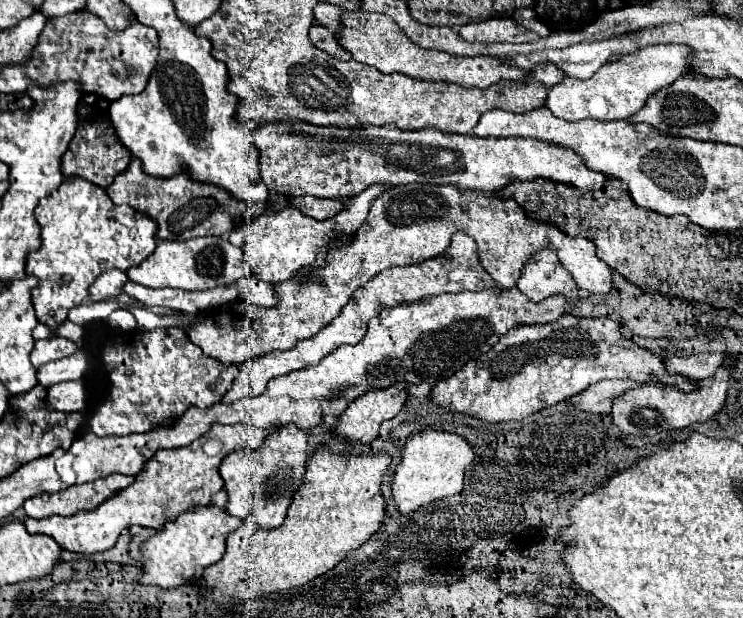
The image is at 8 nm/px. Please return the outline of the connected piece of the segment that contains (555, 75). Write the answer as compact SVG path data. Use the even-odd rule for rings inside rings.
M544 62L544 64L534 66L534 68L530 70L530 74L532 74L536 80L540 80L542 84L546 84L548 88L552 88L554 84L560 84L560 82L566 78L566 74L564 74L558 66L554 66L554 64L550 64L550 62Z

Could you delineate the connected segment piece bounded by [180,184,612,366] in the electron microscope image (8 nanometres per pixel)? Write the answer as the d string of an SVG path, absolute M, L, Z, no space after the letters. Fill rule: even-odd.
M406 184L406 186L394 186L388 188L378 200L372 202L370 214L362 228L354 234L354 242L326 248L326 264L322 268L310 268L310 278L306 282L300 282L298 278L290 278L282 284L274 286L274 292L278 296L278 306L274 308L258 308L240 300L230 302L228 306L204 310L196 314L196 320L192 324L182 324L180 328L186 332L186 336L192 340L192 344L200 346L206 356L212 356L220 360L224 366L228 364L244 364L254 360L256 356L262 356L272 350L290 350L298 340L312 338L320 328L324 328L332 318L340 314L340 310L348 304L354 290L364 286L370 278L374 278L378 272L392 268L392 266L408 266L418 264L426 258L434 258L442 254L450 246L450 238L454 232L462 230L478 244L480 262L486 268L486 272L494 278L494 282L508 290L516 286L518 276L522 274L522 268L526 266L526 260L536 250L556 250L558 260L564 264L564 268L572 274L580 290L588 290L590 294L608 294L612 290L612 272L610 268L596 256L596 246L590 240L584 238L570 238L562 230L550 224L542 224L536 220L530 220L526 212L514 204L514 200L500 200L492 194L482 192L460 192L454 186L432 186L432 184Z

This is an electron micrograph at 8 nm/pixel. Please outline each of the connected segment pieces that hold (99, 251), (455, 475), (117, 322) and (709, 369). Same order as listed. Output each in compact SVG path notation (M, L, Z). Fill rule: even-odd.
M64 180L64 184L54 190L50 196L42 198L36 206L36 220L42 228L42 246L40 250L32 252L26 262L26 274L32 274L38 278L38 286L32 290L34 310L42 324L48 324L54 332L54 328L66 320L66 314L70 308L80 306L86 296L92 282L108 270L122 270L142 264L156 248L156 232L158 224L150 220L150 216L134 212L128 204L116 206L104 188L98 188L96 184L90 184L88 180Z
M424 428L416 436L410 436L404 444L402 462L400 466L396 466L396 476L392 484L392 496L398 504L398 510L402 514L408 514L432 500L440 500L462 492L464 470L472 460L474 460L472 446L466 442L466 438L454 432Z
M127 310L114 311L108 322L111 327L120 327L123 331L131 331L137 328L135 317Z
M696 354L686 358L668 358L664 360L664 368L670 374L680 374L694 382L712 376L722 362L726 364L726 354Z

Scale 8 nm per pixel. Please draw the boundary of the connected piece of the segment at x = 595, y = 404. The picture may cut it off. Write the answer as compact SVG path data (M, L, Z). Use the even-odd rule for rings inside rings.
M624 378L624 380L602 380L602 382L596 382L596 384L588 386L582 394L572 396L570 400L574 404L578 404L578 408L582 408L586 412L610 414L614 398L618 398L624 392L628 392L630 388L644 386L644 384L646 382L636 382L636 380L630 380L630 378Z

